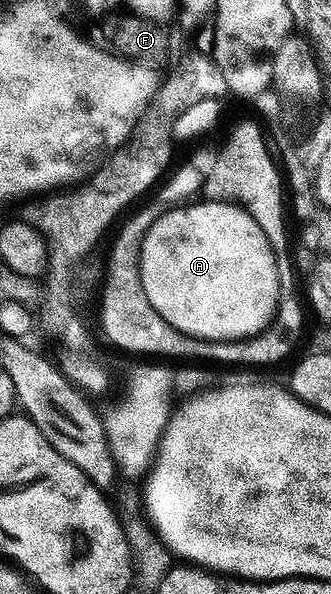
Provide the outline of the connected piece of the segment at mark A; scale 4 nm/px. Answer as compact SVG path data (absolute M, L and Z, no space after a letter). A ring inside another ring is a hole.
M201 200L201 205L188 205L183 207L172 207L163 213L157 221L150 227L150 231L145 235L144 242L140 248L140 274L142 275L142 287L146 291L146 299L178 331L182 331L191 337L200 337L204 341L238 341L245 337L252 337L255 333L260 333L272 321L276 315L276 302L280 300L280 284L278 283L278 263L274 259L274 251L262 235L262 227L250 219L250 215L236 205L227 205L224 201Z

